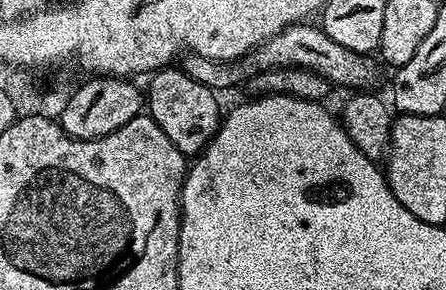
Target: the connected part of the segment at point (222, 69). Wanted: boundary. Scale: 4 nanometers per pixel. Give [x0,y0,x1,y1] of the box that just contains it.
[181,22,375,93]

